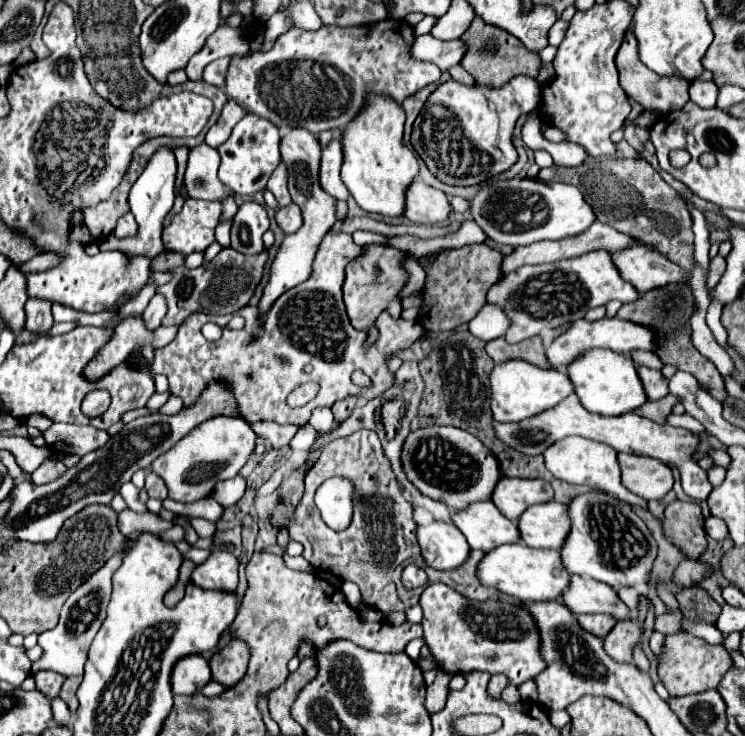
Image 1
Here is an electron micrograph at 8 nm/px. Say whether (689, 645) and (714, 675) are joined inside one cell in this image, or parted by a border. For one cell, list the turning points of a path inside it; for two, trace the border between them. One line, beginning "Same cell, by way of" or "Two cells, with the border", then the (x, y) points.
Same cell, by way of (700, 673), (712, 673)

